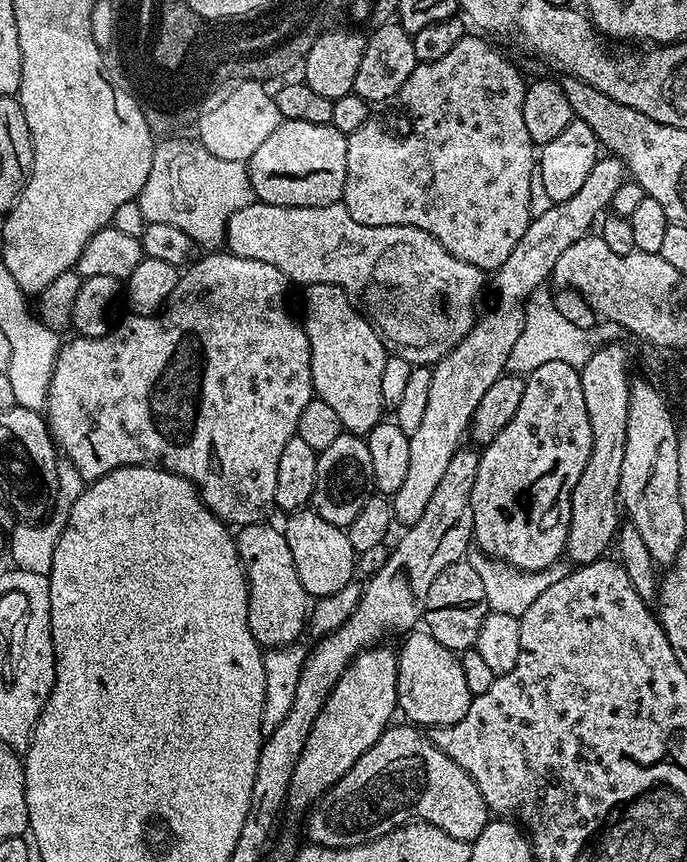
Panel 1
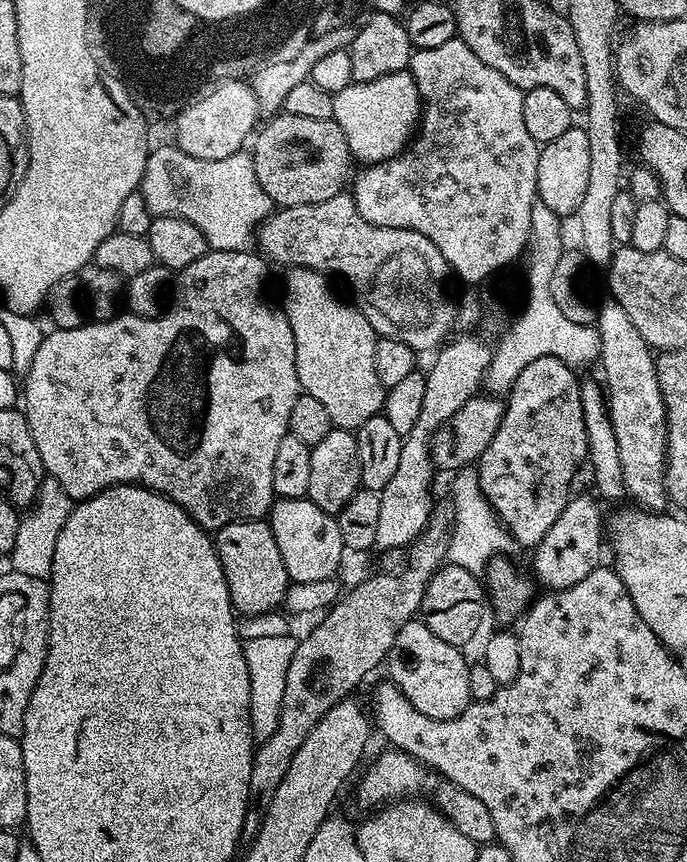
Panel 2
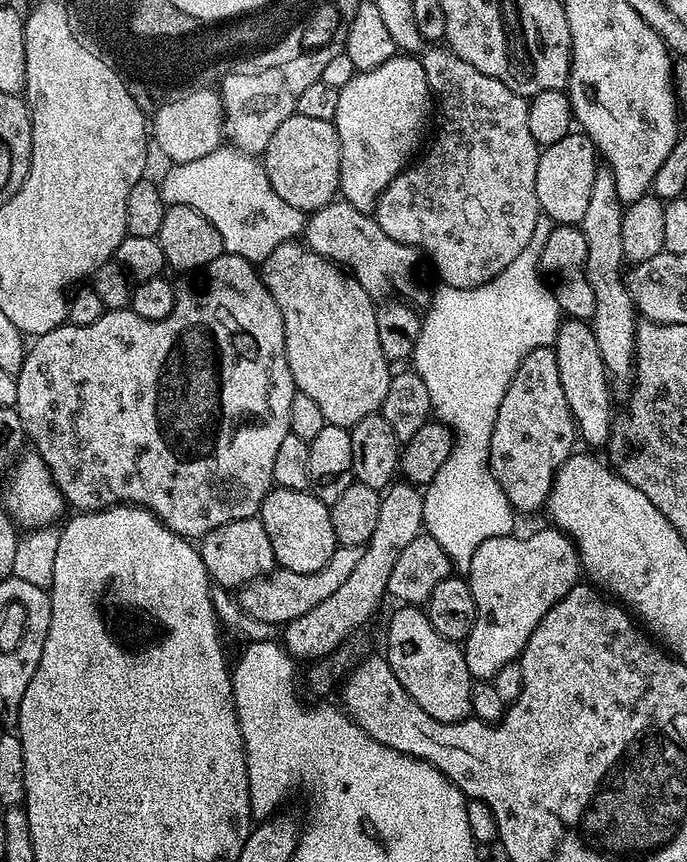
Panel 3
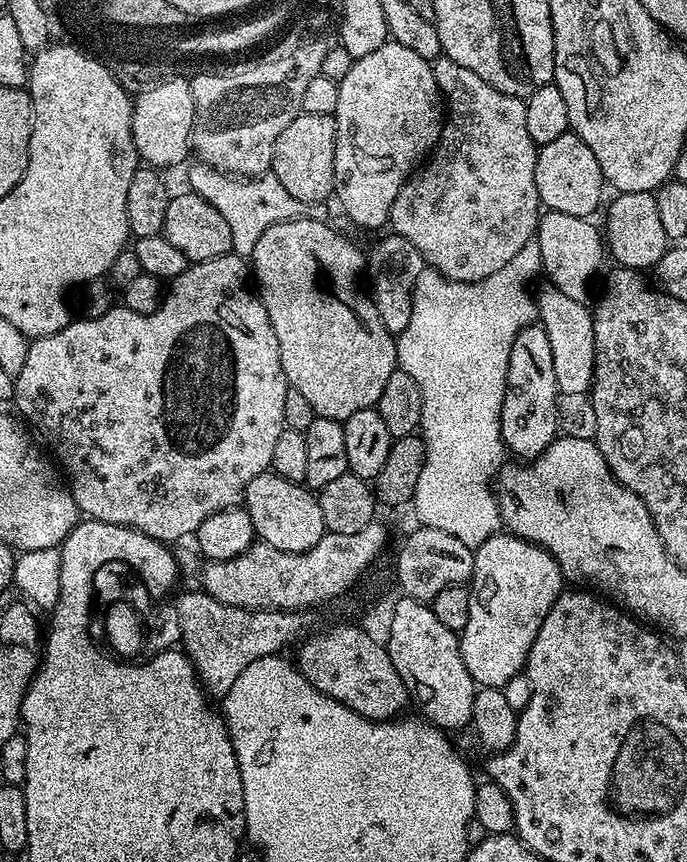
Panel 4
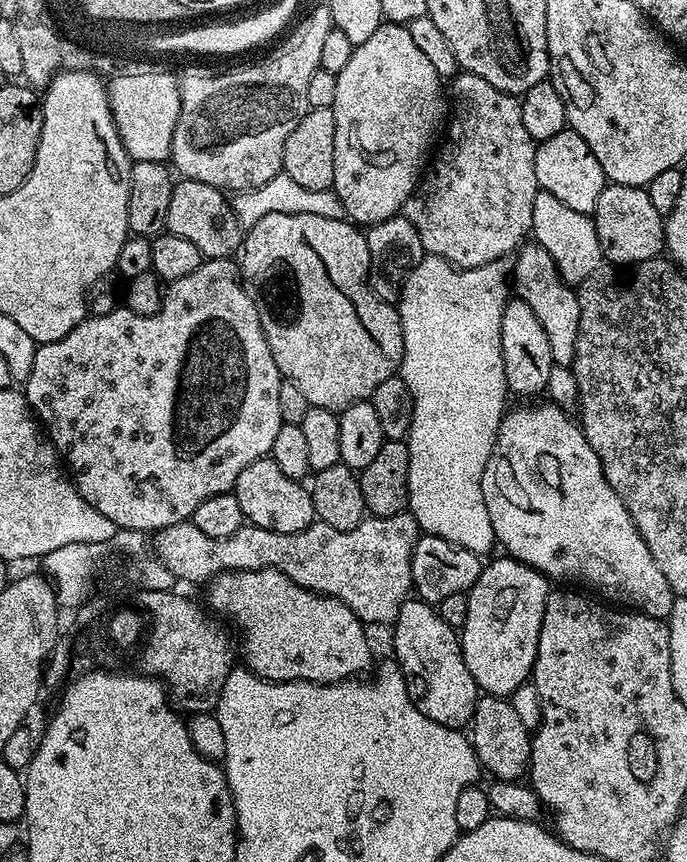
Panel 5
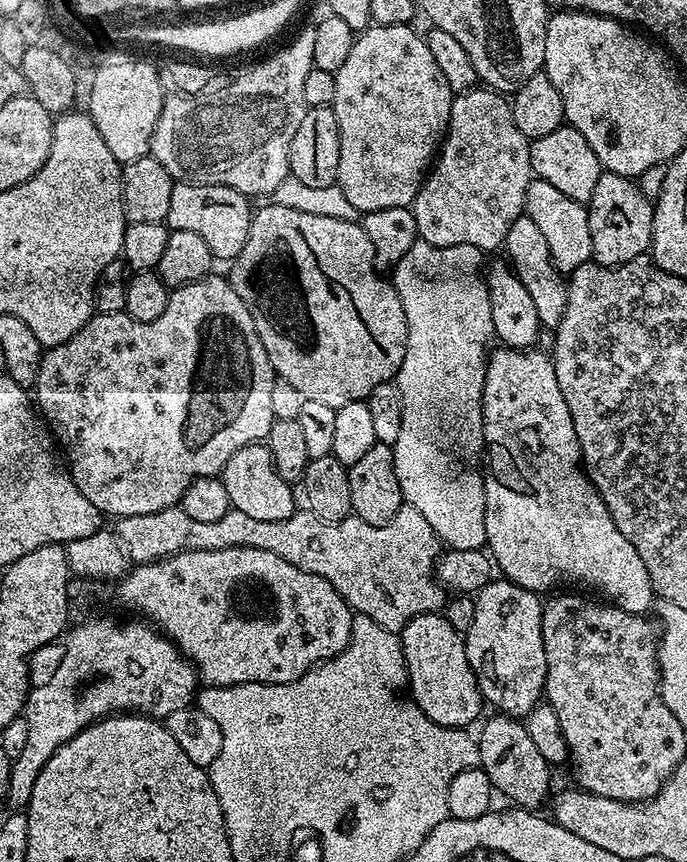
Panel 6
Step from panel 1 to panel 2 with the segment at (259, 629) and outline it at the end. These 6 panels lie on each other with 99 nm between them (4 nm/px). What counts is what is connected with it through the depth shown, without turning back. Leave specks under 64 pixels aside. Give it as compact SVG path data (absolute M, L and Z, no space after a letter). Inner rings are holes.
M267 519L232 520L215 533L214 543L233 609L241 617L260 616L283 605L290 581L286 562L282 562L282 550L278 550L278 542L274 542L272 526Z

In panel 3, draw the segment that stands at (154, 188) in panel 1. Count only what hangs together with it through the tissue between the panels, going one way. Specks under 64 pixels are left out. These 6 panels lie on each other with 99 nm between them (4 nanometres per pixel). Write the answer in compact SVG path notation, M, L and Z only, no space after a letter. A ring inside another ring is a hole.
M235 146L215 148L206 158L194 158L194 162L172 164L164 177L159 177L160 193L165 205L185 204L214 225L214 230L222 234L222 246L229 256L241 256L253 262L263 262L270 254L287 240L296 240L304 231L306 213L290 206L283 198L278 198L266 178L263 163L255 155L240 151Z

